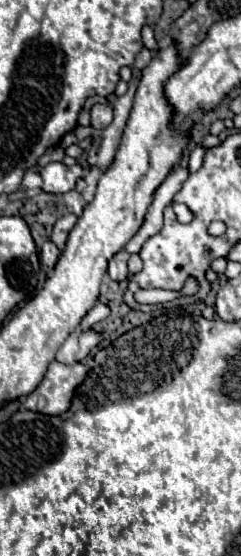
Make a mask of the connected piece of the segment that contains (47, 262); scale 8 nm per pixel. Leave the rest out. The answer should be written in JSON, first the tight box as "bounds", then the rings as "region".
{"bounds":[40,241,60,273],"region":[[[46,241],[46,243],[42,245],[40,257],[42,257],[42,267],[44,267],[46,273],[52,273],[54,265],[56,265],[56,261],[58,261],[58,255],[60,255],[60,251],[58,251],[58,247],[56,247],[52,241]]]}

